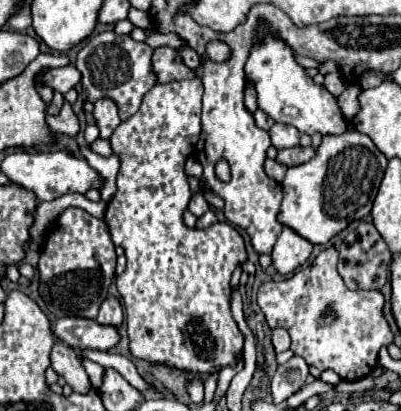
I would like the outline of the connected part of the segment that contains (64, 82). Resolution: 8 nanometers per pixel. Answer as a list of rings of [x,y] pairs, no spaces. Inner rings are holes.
[[[63,66],[63,68],[53,68],[53,70],[47,70],[45,74],[37,76],[37,82],[39,84],[45,84],[49,86],[51,90],[55,92],[61,92],[61,94],[67,94],[71,88],[75,88],[75,84],[81,80],[81,74],[75,66]]]

